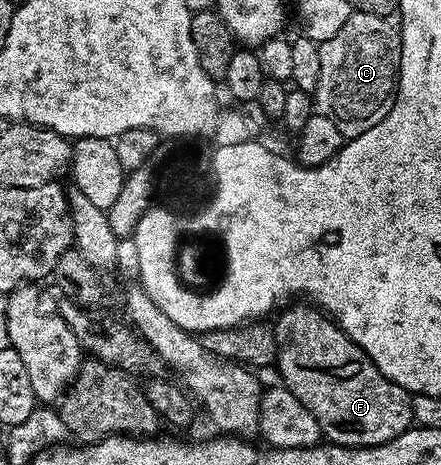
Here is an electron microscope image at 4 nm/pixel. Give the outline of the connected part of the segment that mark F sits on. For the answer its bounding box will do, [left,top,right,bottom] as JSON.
[273,304,413,449]

